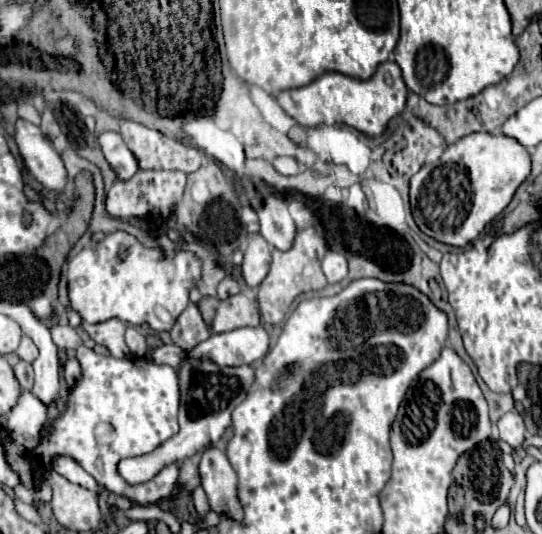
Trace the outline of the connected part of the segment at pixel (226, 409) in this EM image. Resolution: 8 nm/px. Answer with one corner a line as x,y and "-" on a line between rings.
186,358
182,362
182,368
178,370
180,376
180,432
160,444
156,450
144,456
124,458
118,462
118,474
128,484
144,484
152,480
164,466
182,462
188,456
194,456
196,452
208,448
210,444
216,444
224,430
232,424
230,414
232,410
248,396
248,386
252,386
254,368
252,366
236,366
236,368
222,368
212,362
196,362
192,358

